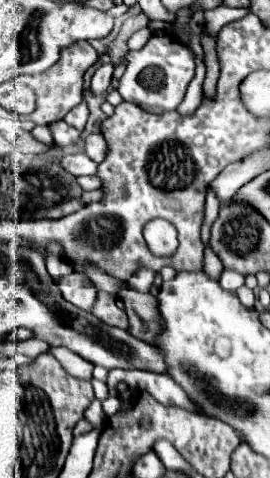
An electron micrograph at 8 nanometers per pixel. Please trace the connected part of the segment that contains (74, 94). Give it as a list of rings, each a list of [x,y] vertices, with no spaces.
[[[80,41],[74,43],[68,49],[62,49],[60,53],[60,61],[56,65],[52,65],[48,71],[44,71],[42,75],[34,75],[32,77],[32,91],[36,93],[36,109],[24,117],[34,121],[36,125],[50,125],[54,121],[60,121],[66,117],[66,113],[70,109],[74,109],[74,105],[82,103],[82,93],[84,93],[84,73],[98,61],[96,51],[90,47],[88,41]]]

